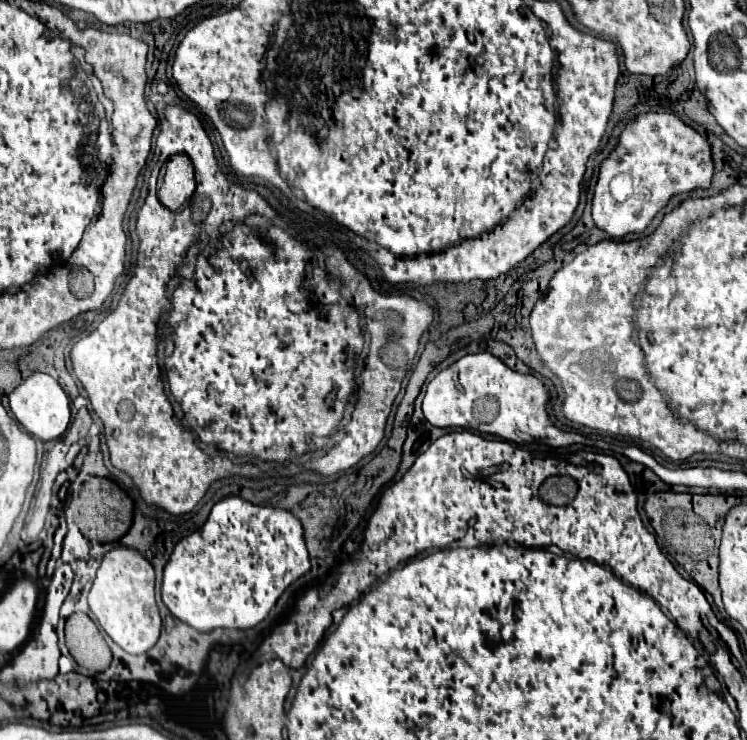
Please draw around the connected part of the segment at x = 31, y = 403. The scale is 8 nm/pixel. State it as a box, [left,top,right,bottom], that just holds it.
[10,372,70,440]

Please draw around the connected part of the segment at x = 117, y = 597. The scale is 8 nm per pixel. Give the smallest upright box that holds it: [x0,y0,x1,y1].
[88,546,162,654]

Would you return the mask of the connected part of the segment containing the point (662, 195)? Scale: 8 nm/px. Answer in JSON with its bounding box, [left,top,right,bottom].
[592,112,714,238]

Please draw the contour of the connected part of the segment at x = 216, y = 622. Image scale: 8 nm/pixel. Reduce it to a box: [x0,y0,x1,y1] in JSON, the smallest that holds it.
[162,496,310,632]

